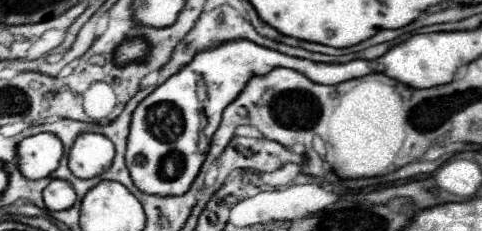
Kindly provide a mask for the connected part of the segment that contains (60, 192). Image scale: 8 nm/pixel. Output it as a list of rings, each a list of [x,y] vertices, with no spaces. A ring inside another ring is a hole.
[[[51,179],[51,183],[45,187],[47,191],[43,191],[43,201],[45,207],[49,211],[65,211],[71,209],[77,201],[75,191],[71,191],[71,183],[63,181],[63,179]]]

